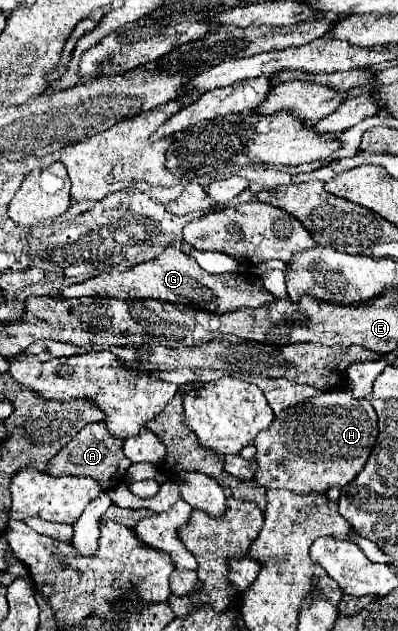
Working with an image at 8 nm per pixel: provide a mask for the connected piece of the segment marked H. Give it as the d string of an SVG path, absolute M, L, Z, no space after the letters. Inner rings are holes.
M348 391L320 393L300 405L294 405L292 409L280 413L272 421L272 425L266 431L258 433L258 437L254 439L254 447L258 449L256 455L258 471L254 475L254 481L256 485L266 489L288 489L294 493L312 493L312 491L326 493L332 485L344 487L366 465L378 435L376 423L378 419L374 407L366 399L352 397L352 393Z

